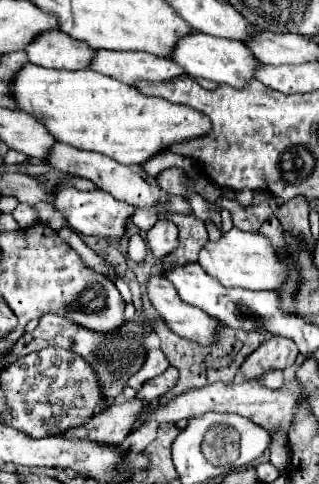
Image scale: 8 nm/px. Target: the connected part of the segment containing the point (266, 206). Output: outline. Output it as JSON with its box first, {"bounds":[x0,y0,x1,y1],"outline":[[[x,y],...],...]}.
{"bounds":[219,196,279,232],"outline":[[[271,196],[269,200],[263,200],[255,206],[241,206],[227,198],[219,198],[219,204],[221,204],[221,208],[229,210],[233,226],[237,226],[239,230],[245,230],[245,232],[257,232],[261,228],[261,224],[265,222],[265,216],[273,216],[279,210],[275,196]]]}

